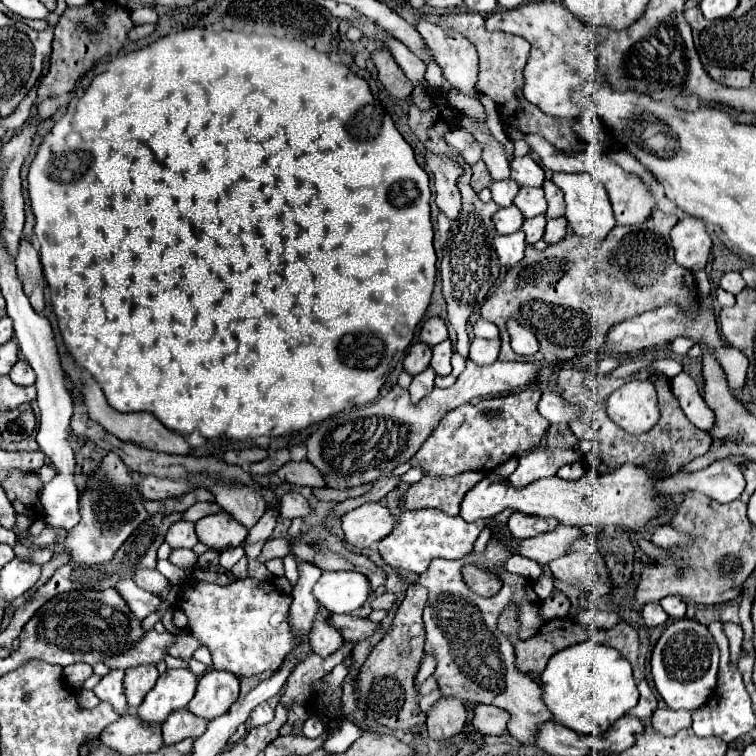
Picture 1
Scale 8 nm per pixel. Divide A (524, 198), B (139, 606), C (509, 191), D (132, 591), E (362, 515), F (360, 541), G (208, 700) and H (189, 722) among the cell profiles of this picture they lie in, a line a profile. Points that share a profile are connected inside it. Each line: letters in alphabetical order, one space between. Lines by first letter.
A
B D
C
E F
G
H

